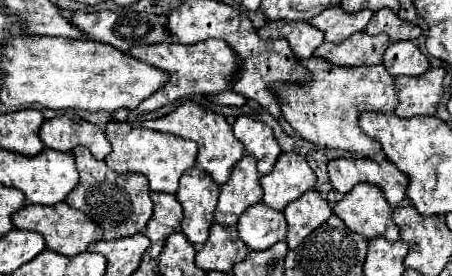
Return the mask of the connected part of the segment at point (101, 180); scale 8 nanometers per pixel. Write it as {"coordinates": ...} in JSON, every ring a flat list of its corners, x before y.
{"coordinates":[[76,146,72,154,80,172,80,182,74,186,70,196,66,196,66,204,84,212,94,224,98,224,104,230,104,240,126,238,142,232,152,216,152,200,146,176,138,172,114,174,106,162,96,160,86,146]]}

